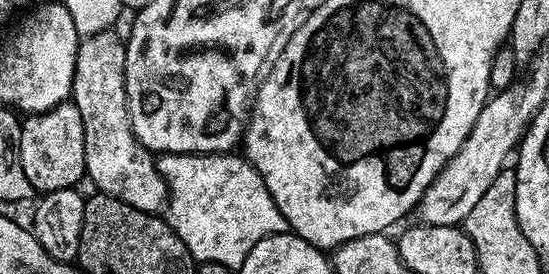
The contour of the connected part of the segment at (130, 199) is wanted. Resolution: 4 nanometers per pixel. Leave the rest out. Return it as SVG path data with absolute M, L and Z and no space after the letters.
M115 31L94 33L92 37L84 37L79 42L70 100L75 102L77 111L81 111L81 127L85 127L85 177L88 182L91 180L95 184L94 188L98 192L121 199L129 203L129 207L137 207L137 211L159 215L167 208L167 184L157 171L156 158L151 150L145 148L131 130L131 116L125 91L126 54L124 38L118 37Z

